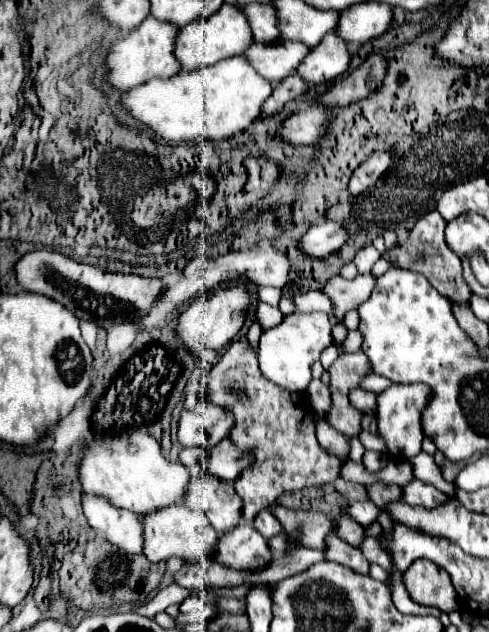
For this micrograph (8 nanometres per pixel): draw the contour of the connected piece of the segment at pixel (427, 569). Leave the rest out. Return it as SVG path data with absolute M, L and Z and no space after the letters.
M414 561L402 575L402 581L406 585L408 595L416 603L438 607L444 613L458 609L456 591L452 587L448 573L442 567L434 565L432 561Z

